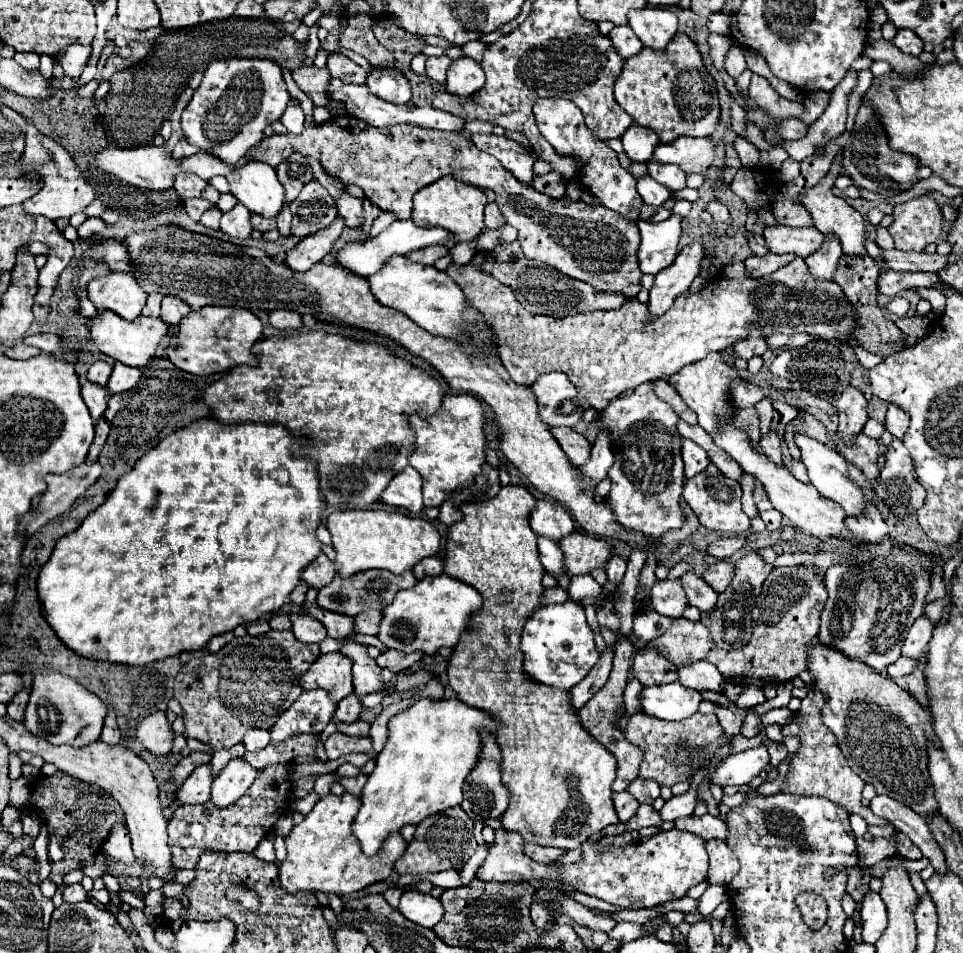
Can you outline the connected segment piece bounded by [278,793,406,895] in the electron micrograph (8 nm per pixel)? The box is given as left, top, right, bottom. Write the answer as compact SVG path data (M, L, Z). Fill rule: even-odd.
M330 793L314 805L314 809L304 817L302 823L294 825L294 829L286 837L288 855L278 871L280 887L286 893L322 891L326 895L350 895L390 877L394 861L400 859L406 849L406 841L398 833L396 837L388 837L388 841L384 841L384 849L380 849L376 857L364 857L364 853L360 853L360 845L356 845L356 837L352 837L350 831L352 817L356 817L356 809L360 809L358 797L352 797L350 793Z

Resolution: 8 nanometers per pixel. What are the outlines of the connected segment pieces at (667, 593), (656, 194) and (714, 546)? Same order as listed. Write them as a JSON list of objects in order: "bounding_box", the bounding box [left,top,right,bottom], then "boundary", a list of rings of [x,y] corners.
[{"bounding_box":[650,579,688,617],"boundary":[[[664,579],[656,581],[656,585],[652,587],[650,603],[660,615],[680,617],[682,611],[688,607],[688,597],[682,589],[680,579]]]},{"bounding_box":[636,175,670,205],"boundary":[[[644,175],[638,179],[636,191],[640,193],[642,201],[648,205],[662,205],[666,199],[670,199],[670,191],[658,181],[654,181],[650,175]]]},{"bounding_box":[706,537,746,559],"boundary":[[[730,537],[730,539],[718,539],[714,543],[708,545],[706,553],[716,557],[716,559],[728,559],[730,555],[736,553],[736,549],[742,549],[746,543],[746,539],[740,539],[740,537]]]}]

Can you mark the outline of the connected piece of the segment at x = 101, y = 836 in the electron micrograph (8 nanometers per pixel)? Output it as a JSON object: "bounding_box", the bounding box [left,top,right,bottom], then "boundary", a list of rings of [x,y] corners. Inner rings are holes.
{"bounding_box":[32,771,124,885],"boundary":[[[58,771],[54,775],[42,776],[32,786],[32,809],[46,819],[50,829],[48,855],[52,873],[50,879],[60,885],[62,877],[84,863],[90,863],[100,851],[102,843],[110,835],[116,823],[124,823],[124,813],[116,799],[100,793],[94,785],[88,785],[78,778]]]}

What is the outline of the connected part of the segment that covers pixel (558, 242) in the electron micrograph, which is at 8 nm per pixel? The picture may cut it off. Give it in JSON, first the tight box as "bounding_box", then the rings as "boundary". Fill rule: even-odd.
{"bounding_box":[248,115,642,298],"boundary":[[[348,115],[348,117],[334,117],[324,125],[308,127],[308,129],[304,129],[302,135],[288,133],[288,135],[266,137],[264,141],[260,141],[260,145],[256,145],[252,151],[248,151],[248,155],[252,159],[278,167],[280,161],[284,161],[292,151],[300,151],[302,155],[316,157],[328,175],[342,179],[346,185],[362,187],[364,195],[374,205],[378,205],[382,211],[396,213],[398,219],[410,219],[412,197],[416,191],[420,191],[422,187],[426,187],[446,175],[452,175],[452,177],[456,177],[468,185],[480,187],[480,189],[492,189],[496,193],[496,203],[500,205],[500,211],[506,217],[506,223],[518,229],[518,241],[528,259],[544,261],[544,263],[552,265],[554,269],[560,269],[560,273],[564,273],[568,277],[576,277],[576,279],[596,287],[598,291],[620,291],[630,298],[636,297],[642,289],[640,284],[642,273],[640,273],[640,267],[636,265],[636,249],[640,245],[640,231],[636,229],[636,225],[632,221],[624,219],[620,213],[610,211],[602,205],[594,207],[594,205],[586,205],[584,201],[570,201],[570,199],[554,201],[528,185],[520,185],[520,181],[516,177],[512,177],[512,173],[508,173],[500,165],[500,161],[496,161],[492,155],[476,149],[476,145],[472,141],[464,139],[458,133],[438,133],[438,131],[430,131],[430,129],[424,129],[420,133],[420,127],[412,127],[412,125],[390,125],[390,127],[372,127],[370,125],[368,127],[364,121],[352,119]]]}

